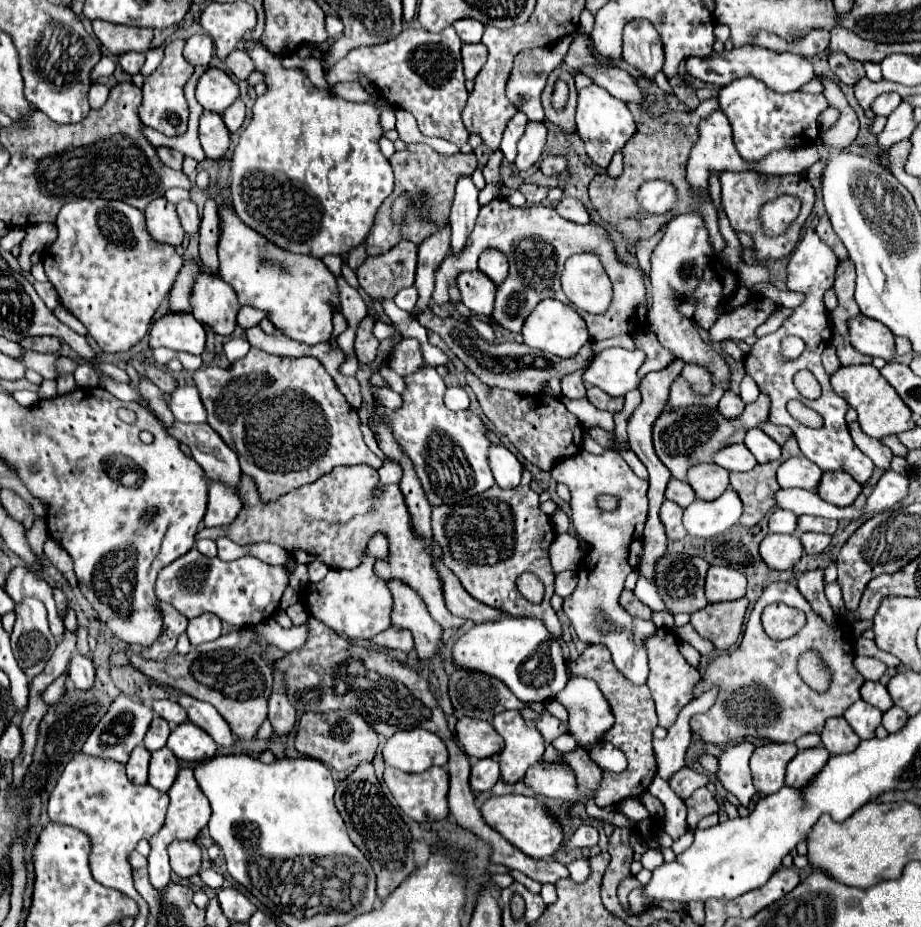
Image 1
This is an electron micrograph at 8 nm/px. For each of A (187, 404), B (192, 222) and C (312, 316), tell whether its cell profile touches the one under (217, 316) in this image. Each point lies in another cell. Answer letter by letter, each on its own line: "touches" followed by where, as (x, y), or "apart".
A: apart
B: apart
C: touches (232, 287)

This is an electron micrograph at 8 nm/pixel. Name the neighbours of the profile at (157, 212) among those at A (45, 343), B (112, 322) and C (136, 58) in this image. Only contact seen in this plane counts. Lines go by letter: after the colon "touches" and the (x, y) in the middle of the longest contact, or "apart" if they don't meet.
A: apart
B: touches (151, 235)
C: apart

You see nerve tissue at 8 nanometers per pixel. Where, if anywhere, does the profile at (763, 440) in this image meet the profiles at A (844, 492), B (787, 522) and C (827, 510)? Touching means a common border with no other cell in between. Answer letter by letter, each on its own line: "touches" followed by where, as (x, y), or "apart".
A: apart
B: apart
C: apart

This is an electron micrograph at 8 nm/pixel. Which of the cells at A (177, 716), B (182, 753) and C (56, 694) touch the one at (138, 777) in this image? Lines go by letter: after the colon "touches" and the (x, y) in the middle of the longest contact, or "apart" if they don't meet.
A: apart
B: apart
C: apart

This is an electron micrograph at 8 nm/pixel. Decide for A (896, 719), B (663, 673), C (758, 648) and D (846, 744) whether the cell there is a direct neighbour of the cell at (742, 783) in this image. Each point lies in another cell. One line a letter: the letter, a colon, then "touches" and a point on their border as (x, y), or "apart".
A: apart
B: apart
C: touches (737, 743)
D: apart

